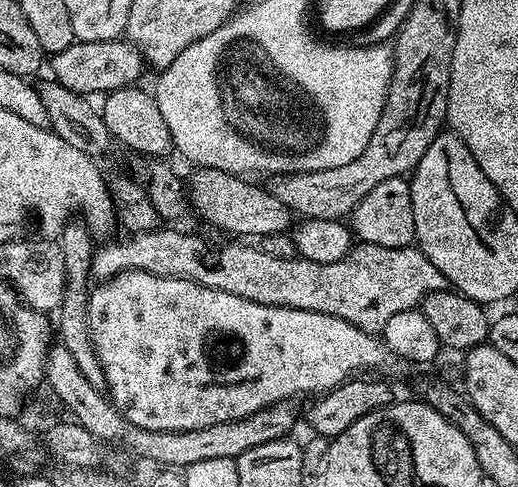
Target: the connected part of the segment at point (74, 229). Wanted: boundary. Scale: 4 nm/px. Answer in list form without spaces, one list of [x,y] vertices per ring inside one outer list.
[[[71,221],[57,236],[57,243],[60,245],[60,253],[64,253],[64,273],[66,274],[66,292],[60,301],[56,312],[56,339],[68,353],[72,353],[73,360],[76,361],[80,373],[84,373],[88,385],[96,389],[96,393],[106,395],[110,390],[110,383],[106,380],[104,369],[100,365],[100,357],[94,348],[92,333],[90,332],[90,322],[88,321],[88,301],[92,290],[92,272],[90,261],[94,258],[96,250],[95,236],[89,227],[82,221]]]

